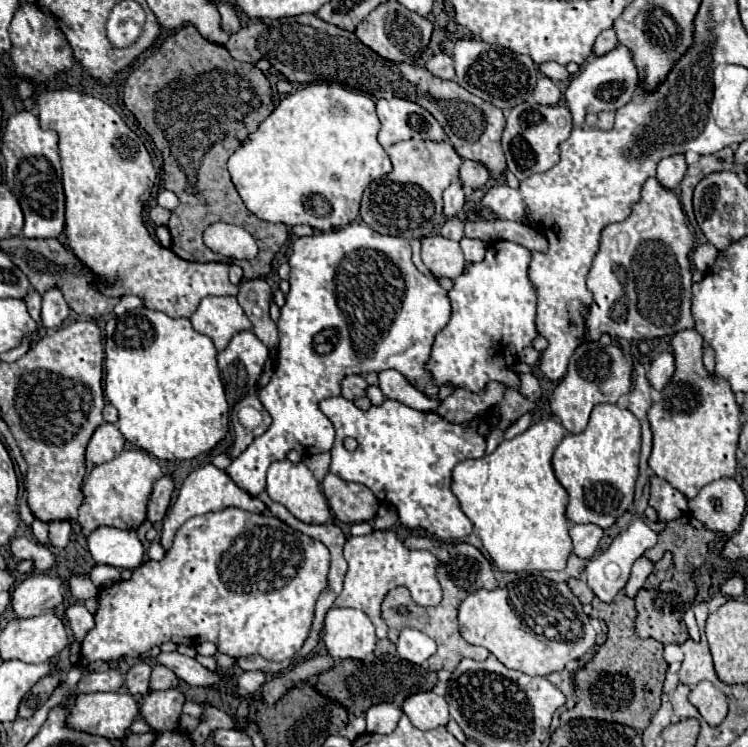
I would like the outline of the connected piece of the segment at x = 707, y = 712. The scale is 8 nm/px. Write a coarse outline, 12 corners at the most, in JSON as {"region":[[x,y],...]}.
{"region":[[709,681],[689,693],[711,727],[727,717],[727,697]]}

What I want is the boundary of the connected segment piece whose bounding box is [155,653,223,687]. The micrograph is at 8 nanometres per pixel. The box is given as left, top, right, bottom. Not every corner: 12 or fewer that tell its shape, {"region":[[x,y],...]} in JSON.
{"region":[[159,653],[155,663],[169,667],[189,685],[215,685],[221,673],[211,673],[181,653]]}

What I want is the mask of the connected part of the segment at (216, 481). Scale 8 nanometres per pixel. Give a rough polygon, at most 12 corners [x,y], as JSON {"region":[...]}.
{"region":[[213,463],[195,469],[163,519],[159,543],[171,549],[191,517],[265,505]]}

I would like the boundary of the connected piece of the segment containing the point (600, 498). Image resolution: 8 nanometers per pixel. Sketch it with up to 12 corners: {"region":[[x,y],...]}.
{"region":[[603,403],[553,469],[567,519],[611,527],[633,503],[641,427]]}

